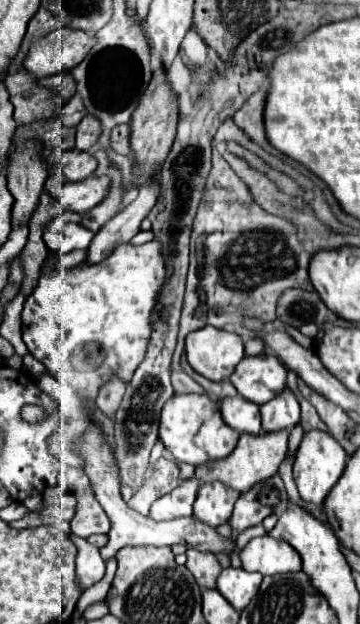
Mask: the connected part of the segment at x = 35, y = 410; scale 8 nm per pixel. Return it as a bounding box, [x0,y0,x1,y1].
[22,404,44,422]

